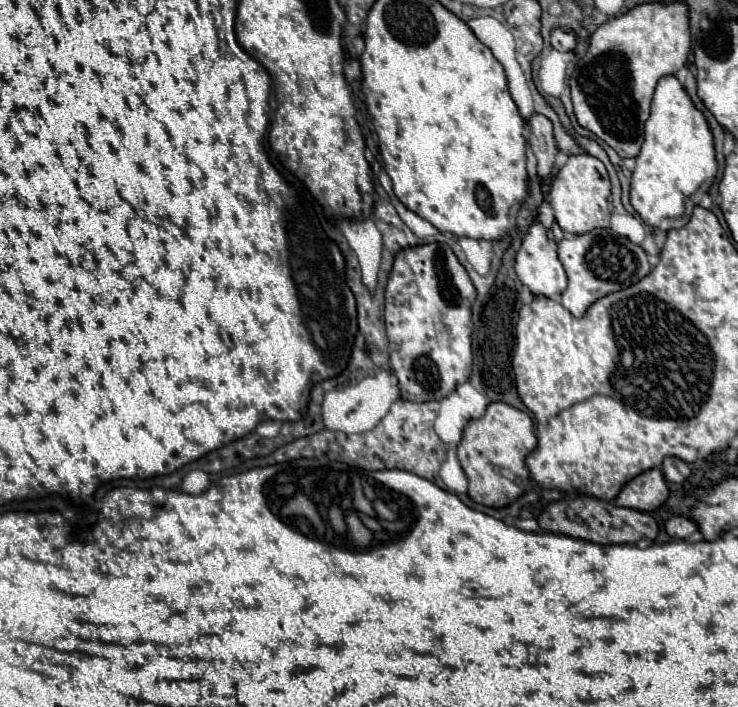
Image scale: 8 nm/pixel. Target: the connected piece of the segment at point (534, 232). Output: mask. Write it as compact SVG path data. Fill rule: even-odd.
M535 219L531 223L531 227L527 229L527 233L521 241L521 247L515 257L515 271L521 279L521 283L525 283L533 295L559 297L563 293L563 289L567 287L567 275L557 257L557 243L555 243L555 239L549 237L549 231L545 229L545 225L539 219Z

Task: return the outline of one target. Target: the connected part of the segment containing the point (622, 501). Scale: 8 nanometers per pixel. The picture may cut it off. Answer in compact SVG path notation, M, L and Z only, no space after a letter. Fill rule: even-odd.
M649 469L635 479L631 479L621 493L617 495L615 503L619 507L629 507L637 511L655 511L659 509L669 497L667 481L661 469Z

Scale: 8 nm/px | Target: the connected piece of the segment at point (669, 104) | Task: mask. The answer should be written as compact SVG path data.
M677 75L661 77L655 87L651 115L645 123L645 141L631 179L631 205L653 229L677 227L679 221L675 219L685 213L685 199L701 183L711 183L715 173L715 143L707 117L695 107Z

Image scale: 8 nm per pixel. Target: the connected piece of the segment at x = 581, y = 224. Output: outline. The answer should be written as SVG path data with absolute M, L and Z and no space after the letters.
M589 153L569 155L567 163L553 177L549 195L551 195L551 205L555 209L555 219L563 231L587 233L595 227L609 227L611 181L605 165L597 157Z

